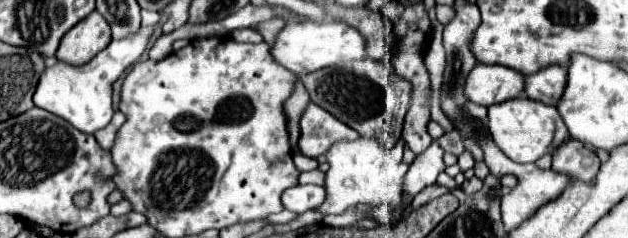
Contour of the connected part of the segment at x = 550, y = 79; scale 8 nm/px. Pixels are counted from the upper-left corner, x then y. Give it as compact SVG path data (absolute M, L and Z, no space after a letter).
M561 66L543 68L533 76L525 78L525 94L531 100L555 106L561 100L561 94L565 92L565 74L567 70Z

